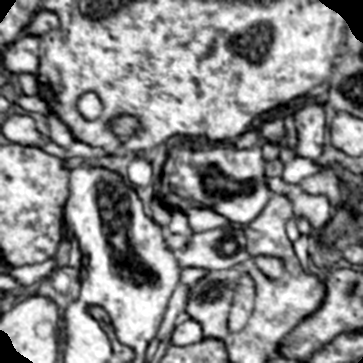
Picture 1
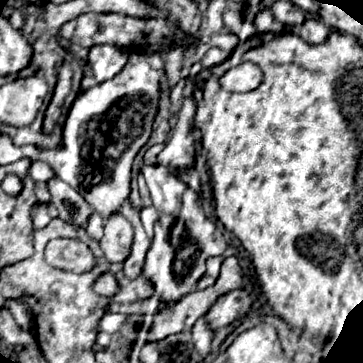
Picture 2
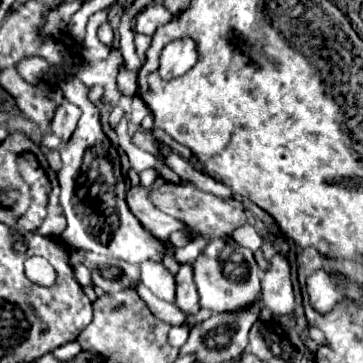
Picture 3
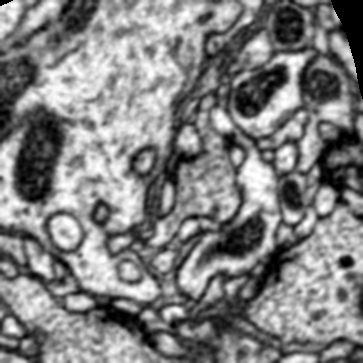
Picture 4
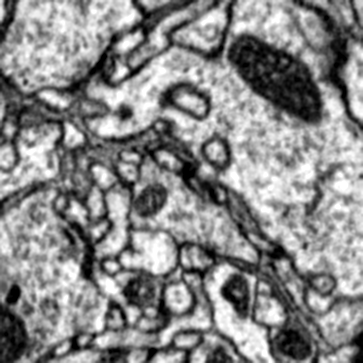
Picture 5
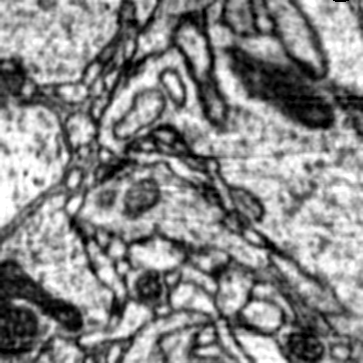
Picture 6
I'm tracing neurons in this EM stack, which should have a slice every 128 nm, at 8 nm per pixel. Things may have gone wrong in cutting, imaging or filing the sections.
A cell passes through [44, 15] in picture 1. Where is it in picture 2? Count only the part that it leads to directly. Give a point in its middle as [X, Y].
[314, 32]

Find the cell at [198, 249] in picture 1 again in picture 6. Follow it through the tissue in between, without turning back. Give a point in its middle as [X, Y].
[186, 296]

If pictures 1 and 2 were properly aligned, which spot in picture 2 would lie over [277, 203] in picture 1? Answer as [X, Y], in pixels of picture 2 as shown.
[174, 284]

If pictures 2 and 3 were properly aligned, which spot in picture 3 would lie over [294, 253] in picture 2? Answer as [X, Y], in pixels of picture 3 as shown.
[314, 182]

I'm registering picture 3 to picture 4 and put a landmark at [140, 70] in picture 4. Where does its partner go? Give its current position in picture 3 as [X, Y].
[299, 186]

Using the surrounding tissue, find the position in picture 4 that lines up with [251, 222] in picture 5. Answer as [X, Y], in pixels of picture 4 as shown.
[189, 100]

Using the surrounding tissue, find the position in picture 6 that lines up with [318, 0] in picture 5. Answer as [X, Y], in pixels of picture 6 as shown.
[334, 8]

